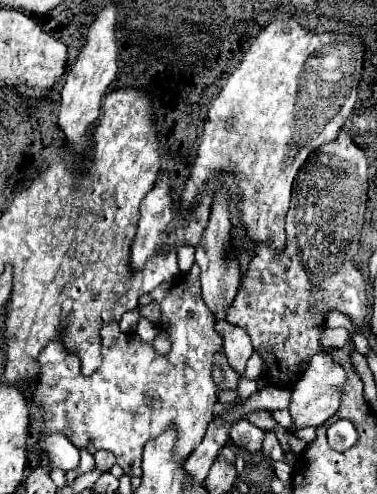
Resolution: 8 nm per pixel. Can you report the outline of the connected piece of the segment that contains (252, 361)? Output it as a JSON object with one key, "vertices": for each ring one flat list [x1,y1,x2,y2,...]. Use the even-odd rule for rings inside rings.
{"vertices":[[254,351,245,367,244,375,248,379,256,380,265,374,265,364,258,351]]}

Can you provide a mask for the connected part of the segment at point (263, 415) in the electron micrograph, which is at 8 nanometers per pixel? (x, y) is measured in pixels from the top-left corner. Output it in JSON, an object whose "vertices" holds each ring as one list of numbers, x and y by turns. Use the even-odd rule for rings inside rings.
{"vertices":[[261,410,261,412,251,414,251,416,249,416,249,422,251,422,251,424,255,424,257,428,265,430,265,432,275,432,275,430,279,428,279,424,275,422,275,418,273,418,271,410]]}

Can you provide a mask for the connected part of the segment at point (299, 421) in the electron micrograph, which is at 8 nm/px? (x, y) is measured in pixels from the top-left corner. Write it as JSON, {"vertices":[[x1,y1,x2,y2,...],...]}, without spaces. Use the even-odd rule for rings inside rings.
{"vertices":[[319,352,311,358,309,368,301,374,301,378,293,386,293,396,291,396,291,406,289,412,293,416,295,426,291,430,299,430,305,426,321,426,325,424,335,412,341,402,343,386,347,382,347,370,335,360,331,352]]}

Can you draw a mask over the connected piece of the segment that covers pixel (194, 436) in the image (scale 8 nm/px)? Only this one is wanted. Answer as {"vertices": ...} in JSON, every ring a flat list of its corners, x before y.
{"vertices":[[191,266,191,270,171,286,165,300,161,300,161,328,171,342,171,350,167,354,159,354,153,342,145,344,139,340,137,334,123,332,117,322,109,322,101,326,101,368,95,370,91,376,81,374,81,360,77,354,65,350,61,338,47,342,47,346,39,354,39,378,35,378,35,386,31,392,31,400,39,412,37,418,31,422,31,434,41,438,45,434,63,432,69,440,79,446,87,448,93,444,97,450,109,450,115,454,117,464,129,476,141,474,141,454,147,440,159,436,165,426,175,424,179,428,179,440,175,446,177,458,187,458,191,450,201,442,207,424,213,418,213,406,219,402,219,392,223,390,213,380,213,366,215,356,223,352,223,336,215,330,217,318,205,306,201,298,201,282,199,282,199,266]]}

